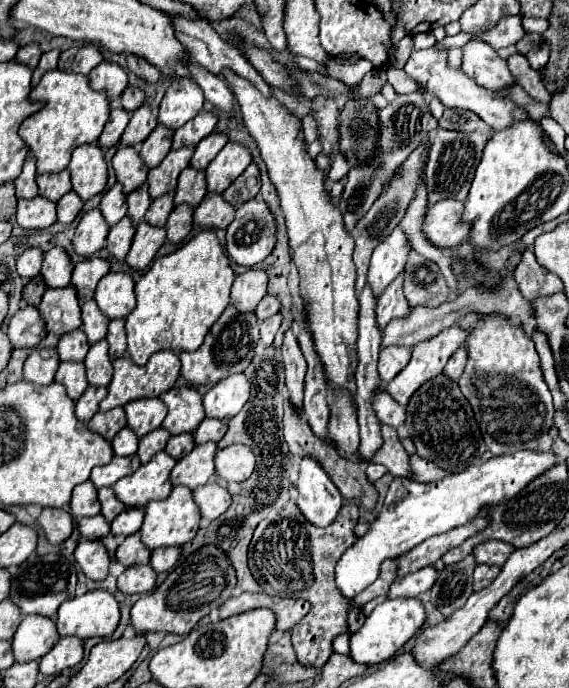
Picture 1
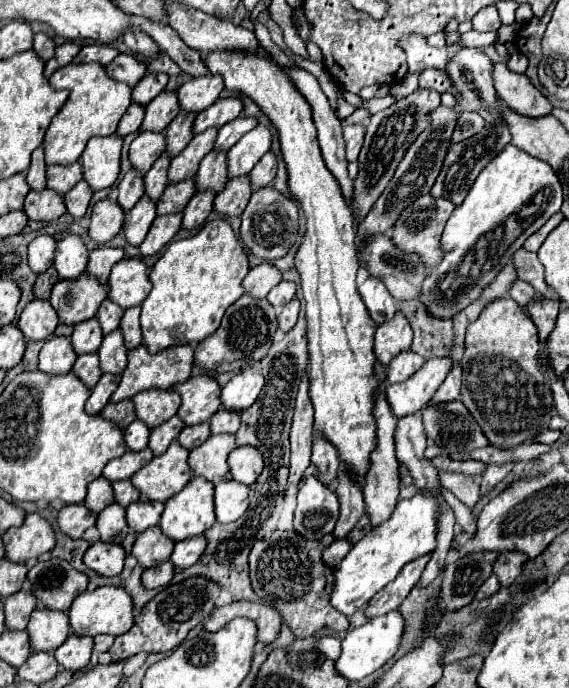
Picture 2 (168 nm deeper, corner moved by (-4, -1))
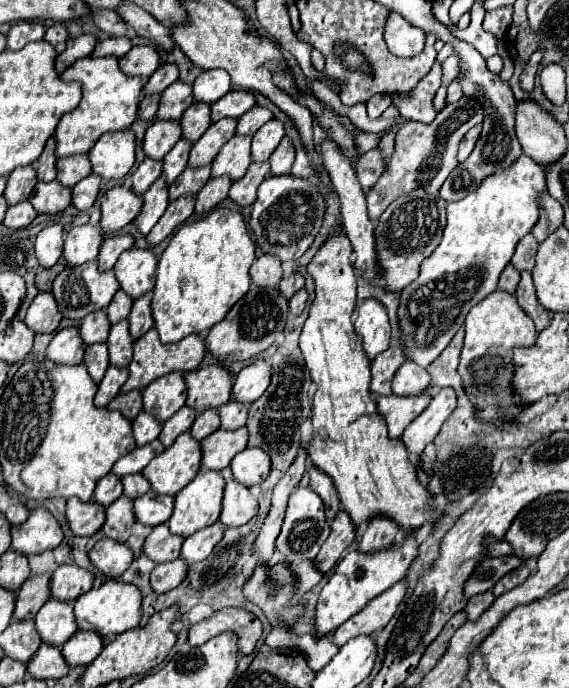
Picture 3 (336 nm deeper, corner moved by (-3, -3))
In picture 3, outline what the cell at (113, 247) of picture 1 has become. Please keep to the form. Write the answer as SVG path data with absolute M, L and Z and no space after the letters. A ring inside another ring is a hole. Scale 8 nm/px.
M159 177L143 195L143 209L137 215L137 227L143 235L147 235L153 225L159 221L159 217L165 213L167 205L169 205L169 195L167 195L167 181L163 177Z

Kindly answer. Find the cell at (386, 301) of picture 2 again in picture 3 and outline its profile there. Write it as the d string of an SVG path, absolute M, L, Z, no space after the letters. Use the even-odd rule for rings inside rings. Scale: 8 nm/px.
M375 299L363 301L357 307L353 327L355 327L355 333L361 337L363 351L369 361L373 361L379 353L383 353L389 347L391 327L389 327L387 311L379 301Z

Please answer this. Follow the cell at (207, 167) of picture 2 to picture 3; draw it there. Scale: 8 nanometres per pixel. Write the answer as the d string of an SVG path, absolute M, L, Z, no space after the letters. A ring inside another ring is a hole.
M235 135L231 141L221 147L213 167L213 177L219 175L231 175L231 179L239 179L245 175L247 167L251 165L251 137L239 137Z

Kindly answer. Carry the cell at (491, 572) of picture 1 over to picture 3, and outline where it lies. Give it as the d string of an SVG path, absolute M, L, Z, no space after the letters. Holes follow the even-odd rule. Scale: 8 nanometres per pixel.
M485 591L485 593L481 593L481 595L475 595L475 597L471 597L469 599L469 603L465 605L465 613L467 613L467 621L475 621L475 619L479 619L481 617L481 613L483 611L487 611L489 607L491 607L491 603L495 601L495 597L493 597L493 591Z

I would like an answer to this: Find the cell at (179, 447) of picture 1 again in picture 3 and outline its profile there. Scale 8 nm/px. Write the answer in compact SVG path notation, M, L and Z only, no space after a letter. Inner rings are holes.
M207 409L207 411L197 415L197 419L195 419L193 427L191 427L191 435L201 441L207 435L211 435L213 431L217 431L219 425L221 425L219 423L219 411L217 409Z

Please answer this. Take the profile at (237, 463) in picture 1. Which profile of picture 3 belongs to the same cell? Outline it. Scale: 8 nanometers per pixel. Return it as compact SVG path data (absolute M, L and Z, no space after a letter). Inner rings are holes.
M247 447L245 451L241 451L239 455L233 457L231 469L239 483L251 487L251 485L257 485L267 479L269 471L271 471L271 457L263 449Z

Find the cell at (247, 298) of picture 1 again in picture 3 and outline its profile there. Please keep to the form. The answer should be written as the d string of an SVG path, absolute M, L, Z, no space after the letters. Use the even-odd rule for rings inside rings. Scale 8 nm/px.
M261 255L251 265L251 279L257 287L275 287L281 281L283 269L275 255Z

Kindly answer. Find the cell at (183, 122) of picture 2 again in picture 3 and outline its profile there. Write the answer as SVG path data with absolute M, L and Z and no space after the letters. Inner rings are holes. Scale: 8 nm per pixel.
M195 101L181 117L181 127L183 127L183 137L191 143L199 141L199 137L207 131L207 127L213 123L211 121L211 105Z

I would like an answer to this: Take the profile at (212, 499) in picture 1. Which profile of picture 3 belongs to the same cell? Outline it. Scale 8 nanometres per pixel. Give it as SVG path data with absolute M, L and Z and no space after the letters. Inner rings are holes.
M229 481L225 485L223 495L223 511L221 511L221 523L227 527L239 527L251 521L259 511L257 499L249 493L245 485L239 481Z

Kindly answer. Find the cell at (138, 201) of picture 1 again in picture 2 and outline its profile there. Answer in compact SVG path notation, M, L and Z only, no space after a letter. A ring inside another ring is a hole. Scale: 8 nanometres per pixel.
M164 153L152 165L152 169L144 175L144 193L146 193L146 197L152 197L152 201L158 201L160 195L162 195L162 191L168 185L168 181L166 181L168 165L170 165L170 157Z

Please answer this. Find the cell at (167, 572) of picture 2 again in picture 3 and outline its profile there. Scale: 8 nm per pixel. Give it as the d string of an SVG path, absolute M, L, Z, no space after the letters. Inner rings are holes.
M175 559L171 563L163 563L157 565L151 573L151 587L155 593L167 593L171 589L175 589L185 577L187 577L189 565L185 559Z

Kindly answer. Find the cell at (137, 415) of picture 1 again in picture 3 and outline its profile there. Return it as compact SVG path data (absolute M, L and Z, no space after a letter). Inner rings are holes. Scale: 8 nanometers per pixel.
M171 373L147 385L147 389L143 391L143 409L165 423L185 405L185 399L187 387L183 383L183 375Z

